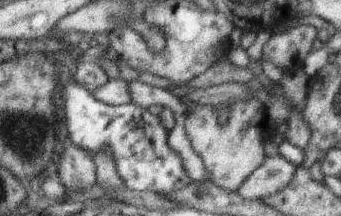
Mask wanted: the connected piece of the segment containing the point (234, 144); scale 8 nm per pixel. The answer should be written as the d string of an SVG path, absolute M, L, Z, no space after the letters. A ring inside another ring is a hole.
M261 89L257 95L244 102L228 102L229 118L224 125L218 124L217 107L201 106L189 112L185 129L196 153L202 157L206 169L212 174L212 182L218 187L237 192L239 185L262 165L268 149L267 140L274 136L277 125L289 117L289 103L280 89L270 95Z

